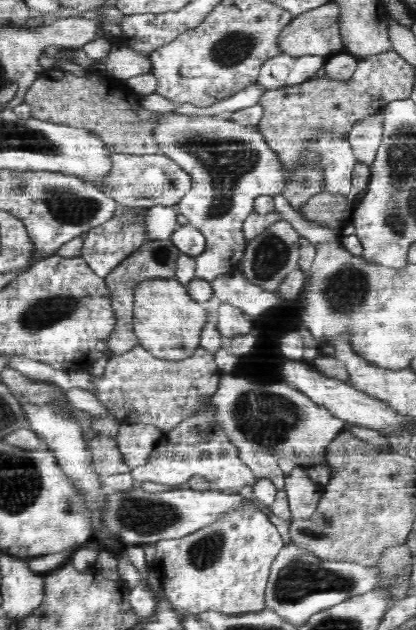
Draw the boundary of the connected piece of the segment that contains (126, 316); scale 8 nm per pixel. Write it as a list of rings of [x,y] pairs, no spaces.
[[[170,238],[161,240],[148,239],[134,253],[131,253],[124,261],[119,262],[105,277],[105,284],[110,290],[113,300],[114,312],[117,313],[117,327],[113,335],[109,337],[109,350],[113,355],[130,351],[137,346],[138,338],[133,330],[133,305],[135,285],[146,278],[174,278],[177,268],[177,259],[181,251],[173,244]]]

